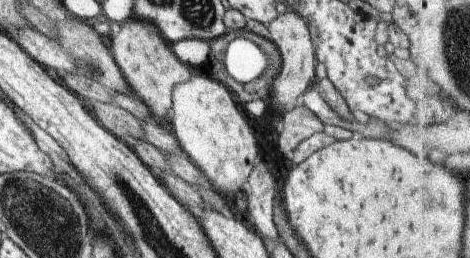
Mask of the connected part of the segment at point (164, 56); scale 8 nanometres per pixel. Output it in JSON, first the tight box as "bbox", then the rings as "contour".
{"bbox":[110,17,191,125],"contour":[[[134,17],[120,24],[120,32],[112,36],[110,46],[113,60],[137,98],[149,109],[152,118],[168,125],[173,114],[174,88],[191,80],[188,68],[174,55],[156,27]]]}

